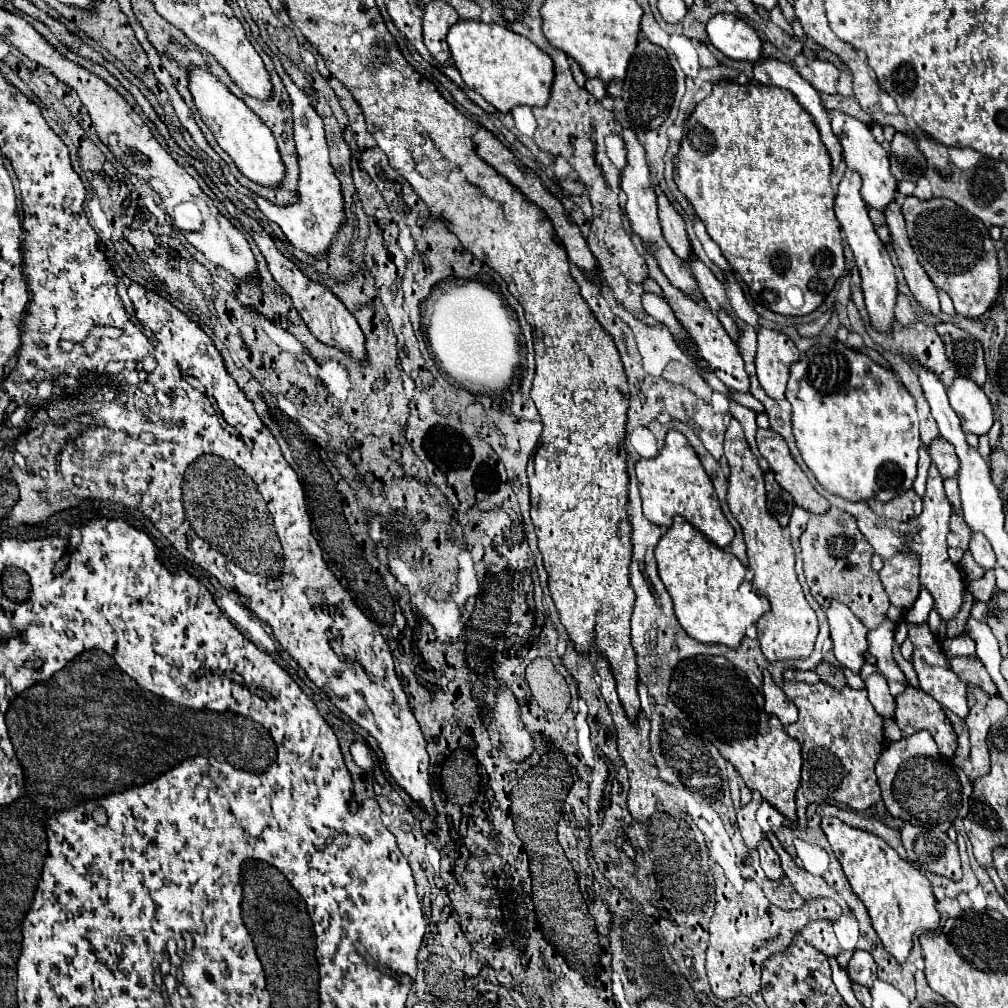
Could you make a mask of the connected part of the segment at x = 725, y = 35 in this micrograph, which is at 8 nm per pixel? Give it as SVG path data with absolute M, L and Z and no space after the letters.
M719 13L711 17L707 23L707 33L711 43L731 59L737 61L761 59L763 41L759 33L735 15Z

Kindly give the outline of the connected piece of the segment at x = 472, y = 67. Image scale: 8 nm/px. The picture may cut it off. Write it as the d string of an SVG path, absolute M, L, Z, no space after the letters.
M457 21L447 35L451 47L453 65L459 69L469 89L477 91L485 101L497 107L501 113L509 113L513 107L545 107L551 97L551 85L555 77L551 57L541 51L527 37L521 37L507 27L483 21Z

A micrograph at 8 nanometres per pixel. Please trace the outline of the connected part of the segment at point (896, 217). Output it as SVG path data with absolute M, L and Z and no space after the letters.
M895 203L891 205L891 209L885 211L885 219L893 237L893 249L899 257L899 265L903 269L903 275L907 279L907 285L911 289L911 293L917 297L917 301L933 315L939 315L939 297L935 291L935 285L931 283L931 279L927 277L925 269L919 265L917 255L909 243L907 231L905 231L905 221L901 215L901 207Z

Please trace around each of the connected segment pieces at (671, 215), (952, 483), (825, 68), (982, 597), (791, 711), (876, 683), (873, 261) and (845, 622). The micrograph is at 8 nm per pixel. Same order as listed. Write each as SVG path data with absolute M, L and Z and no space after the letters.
M653 185L655 193L657 193L657 205L659 205L659 221L661 221L661 229L663 229L663 237L667 241L667 245L673 249L673 253L683 259L689 261L691 255L691 243L685 231L685 221L683 217L677 213L677 209L669 203L667 195L661 191L659 185Z
M949 477L945 479L945 491L947 491L947 497L951 501L951 505L955 507L955 511L961 507L961 499L959 499L959 489L957 489L957 477Z
M805 55L795 57L795 67L803 79L807 79L819 93L835 95L835 83L839 77L839 71L833 63L821 61L821 59L807 59Z
M987 571L981 579L971 581L967 589L971 591L971 595L977 601L989 601L993 597L993 593L995 593L995 575L993 575L993 571Z
M763 671L763 695L765 695L765 711L777 717L785 727L797 721L797 707L783 693L783 689L771 679L769 671Z
M871 675L865 679L865 689L869 693L869 701L873 703L875 711L883 717L883 719L891 719L895 713L895 703L893 703L893 695L889 693L887 681L883 675Z
M847 169L839 189L837 189L837 197L835 197L835 213L837 219L841 223L841 229L845 231L845 237L853 249L855 255L855 263L859 267L861 273L861 287L865 293L865 305L871 317L871 325L881 331L881 333L889 333L893 321L895 321L895 299L897 299L897 279L893 273L893 263L889 259L889 253L885 249L885 245L881 243L881 239L875 233L875 227L867 215L867 205L861 197L861 175L857 175L855 171Z
M833 601L831 607L825 611L825 615L831 627L833 651L835 651L837 661L843 667L851 669L853 673L859 673L865 663L865 653L869 651L867 629L839 601Z

